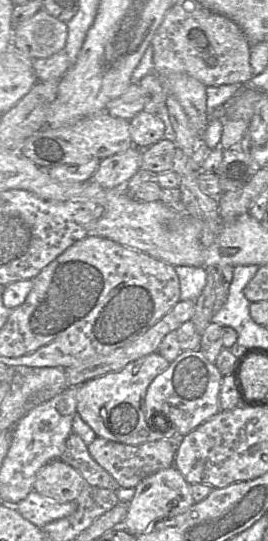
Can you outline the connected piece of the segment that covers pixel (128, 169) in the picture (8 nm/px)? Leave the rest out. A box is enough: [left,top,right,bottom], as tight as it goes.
[91,146,140,188]

